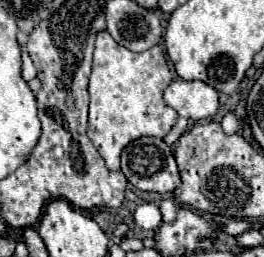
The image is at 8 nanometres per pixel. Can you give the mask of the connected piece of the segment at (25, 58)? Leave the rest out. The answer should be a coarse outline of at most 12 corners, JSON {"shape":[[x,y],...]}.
{"shape":[[22,52],[22,78],[28,82],[36,76],[30,54]]}

